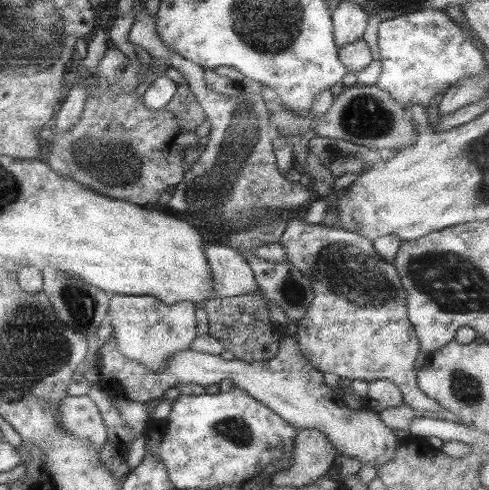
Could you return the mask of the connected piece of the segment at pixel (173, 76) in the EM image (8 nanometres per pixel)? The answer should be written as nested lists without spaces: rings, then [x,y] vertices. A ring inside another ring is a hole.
[[[169,66],[165,75],[177,85],[175,95],[171,102],[165,106],[165,111],[172,113],[177,119],[180,130],[195,131],[199,125],[206,122],[207,115],[205,115],[199,102],[196,101],[195,95],[180,71]]]

